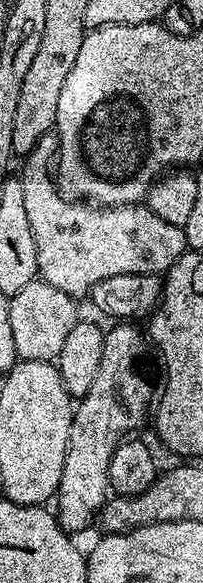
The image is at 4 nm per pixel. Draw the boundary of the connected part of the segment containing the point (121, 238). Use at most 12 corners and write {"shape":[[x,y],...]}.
{"shape":[[57,136],[24,155],[40,281],[81,300],[99,280],[161,274],[184,229],[148,205],[70,200]]}

